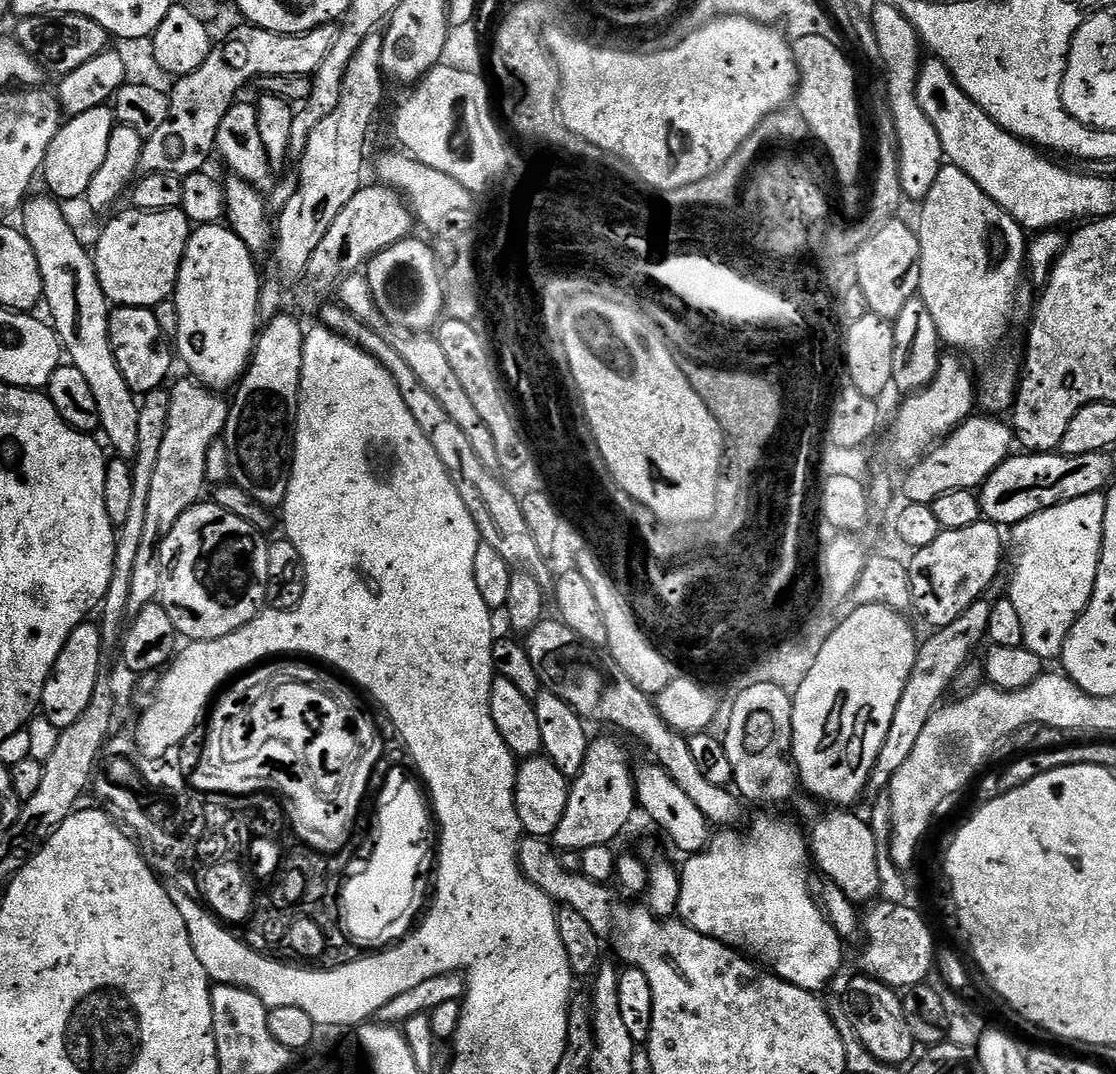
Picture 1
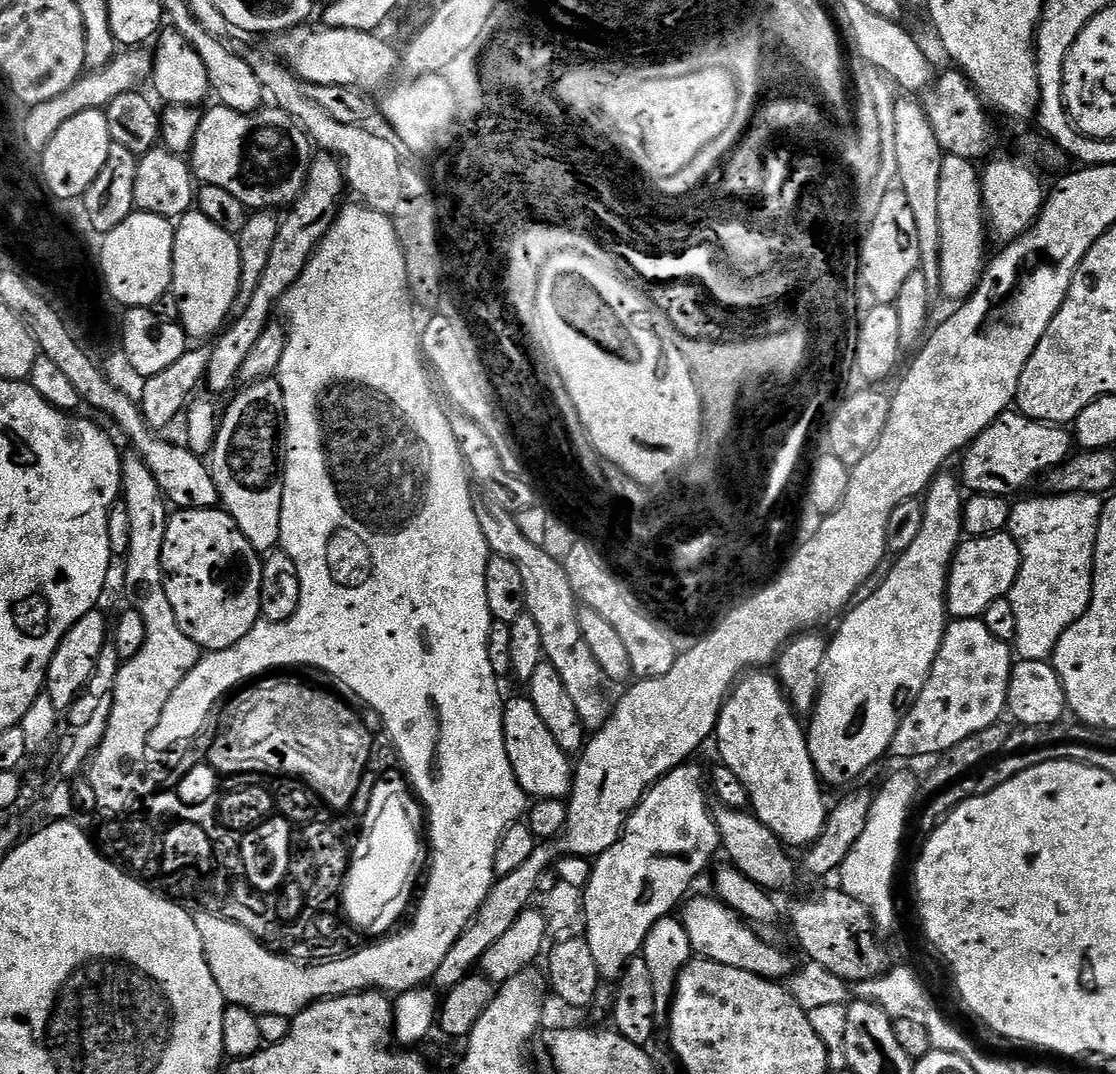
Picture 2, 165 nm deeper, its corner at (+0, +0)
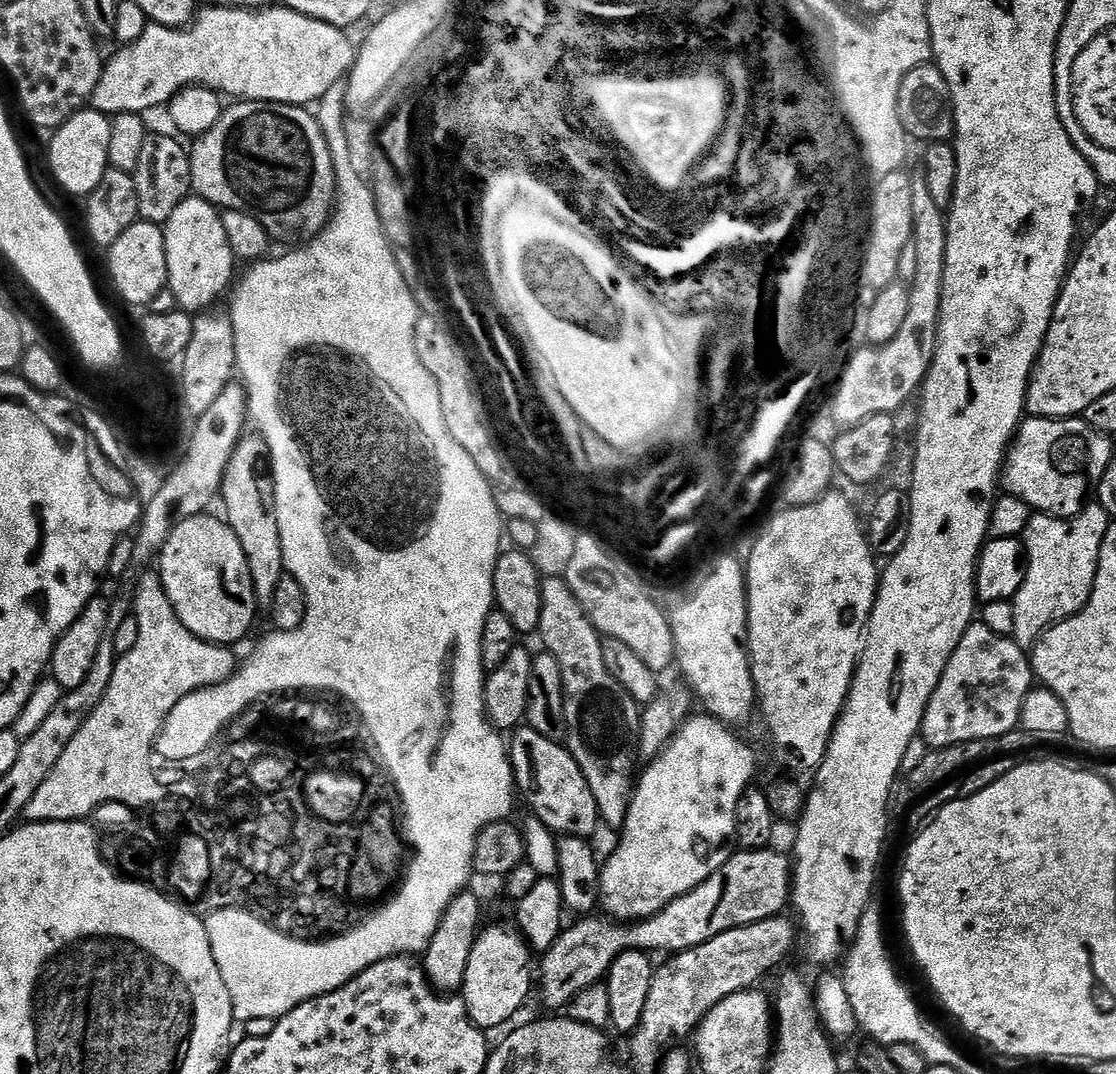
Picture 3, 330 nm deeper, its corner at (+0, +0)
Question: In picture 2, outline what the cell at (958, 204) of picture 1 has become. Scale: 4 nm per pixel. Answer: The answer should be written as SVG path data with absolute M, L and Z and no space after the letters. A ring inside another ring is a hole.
M945 155L942 174L938 182L938 226L940 227L940 282L939 287L955 302L963 302L975 292L984 276L986 261L989 259L988 240L990 228L986 223L984 194L980 190L981 173L973 161L966 158Z

